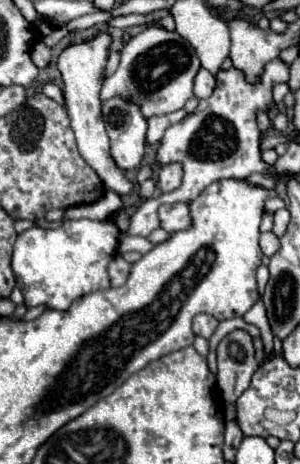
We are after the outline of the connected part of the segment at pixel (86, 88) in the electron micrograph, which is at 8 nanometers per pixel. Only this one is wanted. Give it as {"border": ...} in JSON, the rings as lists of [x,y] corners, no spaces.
{"border":[[[98,32],[92,40],[70,44],[58,56],[58,70],[62,74],[62,92],[64,92],[64,106],[70,118],[70,128],[74,130],[78,150],[82,158],[96,170],[100,180],[106,188],[114,190],[116,194],[124,196],[132,190],[132,182],[124,176],[120,168],[116,168],[114,160],[110,158],[110,142],[102,120],[102,100],[100,100],[100,86],[104,80],[104,70],[108,62],[108,50],[112,44],[112,36],[108,32]]]}

